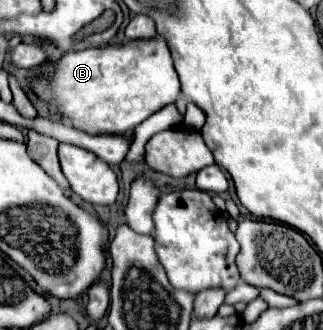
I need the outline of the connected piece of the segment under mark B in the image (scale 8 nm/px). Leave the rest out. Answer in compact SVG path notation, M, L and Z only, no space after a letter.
M162 36L128 40L122 44L106 44L80 52L64 54L52 68L46 80L32 80L34 92L58 108L58 114L72 122L78 130L88 134L126 134L132 132L140 122L158 112L160 108L176 102L180 96L180 80L172 64L170 50Z

